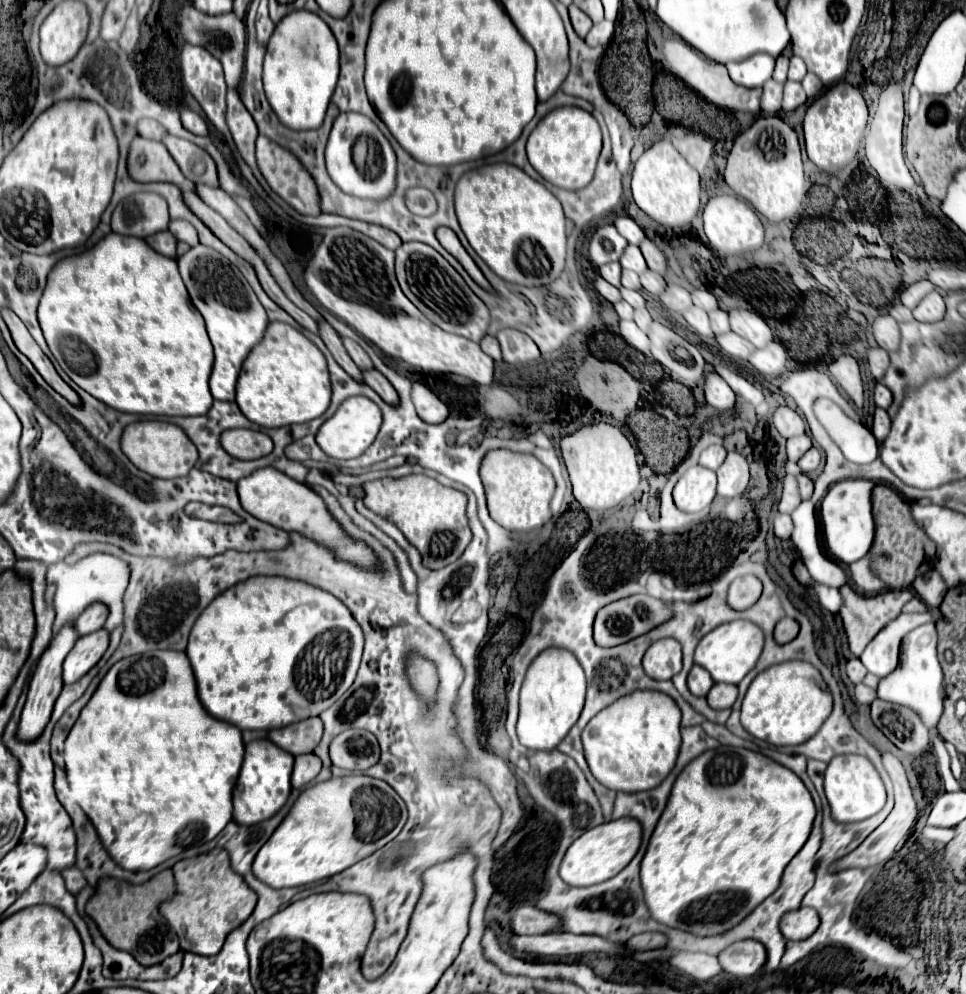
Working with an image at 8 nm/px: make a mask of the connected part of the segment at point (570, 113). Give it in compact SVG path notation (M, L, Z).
M562 106L546 114L532 130L526 152L532 168L550 184L566 190L582 190L594 178L598 154L602 150L602 132L596 118L576 106Z

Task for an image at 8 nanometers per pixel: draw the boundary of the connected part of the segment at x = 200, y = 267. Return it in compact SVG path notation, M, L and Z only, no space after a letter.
M194 246L182 258L178 258L180 276L188 288L192 304L206 320L206 330L214 346L214 368L210 374L210 392L214 400L234 400L236 378L248 352L264 338L268 326L266 310L256 298L252 286L242 272L220 252L208 246Z

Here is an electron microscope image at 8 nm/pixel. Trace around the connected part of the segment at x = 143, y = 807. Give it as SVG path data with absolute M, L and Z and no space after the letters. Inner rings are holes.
M154 650L154 652L130 656L130 658L116 662L108 670L104 680L100 682L100 686L94 692L94 696L90 698L90 702L84 706L84 710L82 710L80 718L76 720L76 724L72 726L72 730L66 738L66 746L64 746L66 776L68 776L68 784L70 784L70 792L72 792L74 800L78 802L78 806L86 812L86 816L94 824L94 828L100 836L100 842L106 848L106 852L110 854L110 858L120 868L130 870L130 872L152 870L158 864L182 854L184 850L192 848L192 846L200 846L200 844L214 840L224 830L224 826L232 820L232 790L234 790L234 784L236 784L236 778L238 778L238 772L242 766L242 758L244 758L244 742L242 742L240 728L230 726L228 722L216 720L204 710L204 706L200 704L198 694L196 694L196 680L194 680L190 662L184 652L174 652L174 650Z

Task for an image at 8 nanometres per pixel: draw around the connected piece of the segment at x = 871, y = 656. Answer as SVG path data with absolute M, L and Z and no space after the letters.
M924 612L924 614L900 614L900 618L888 622L888 626L884 626L880 634L876 634L876 638L866 646L866 650L860 656L866 670L876 674L878 678L886 678L890 672L894 672L898 666L898 644L902 636L930 620L932 614Z

